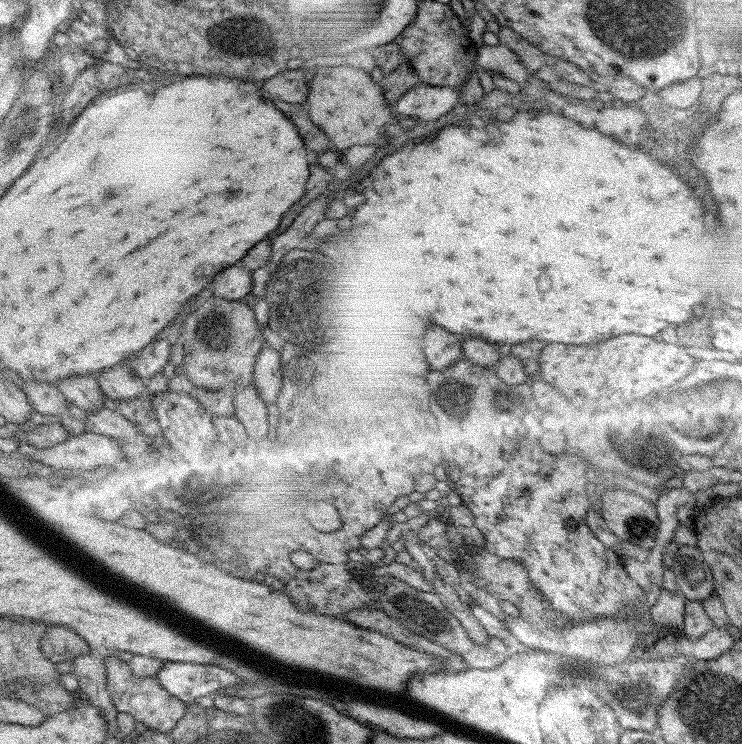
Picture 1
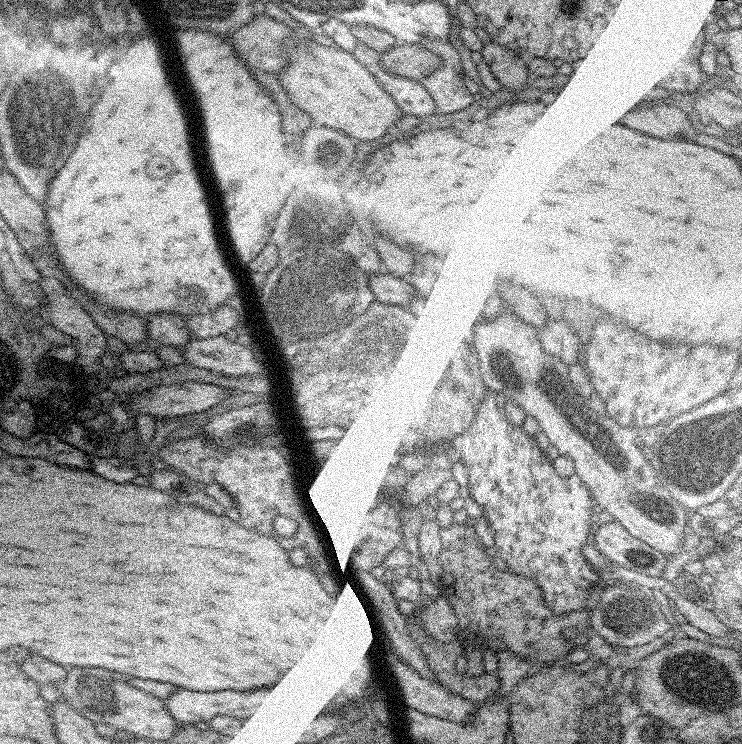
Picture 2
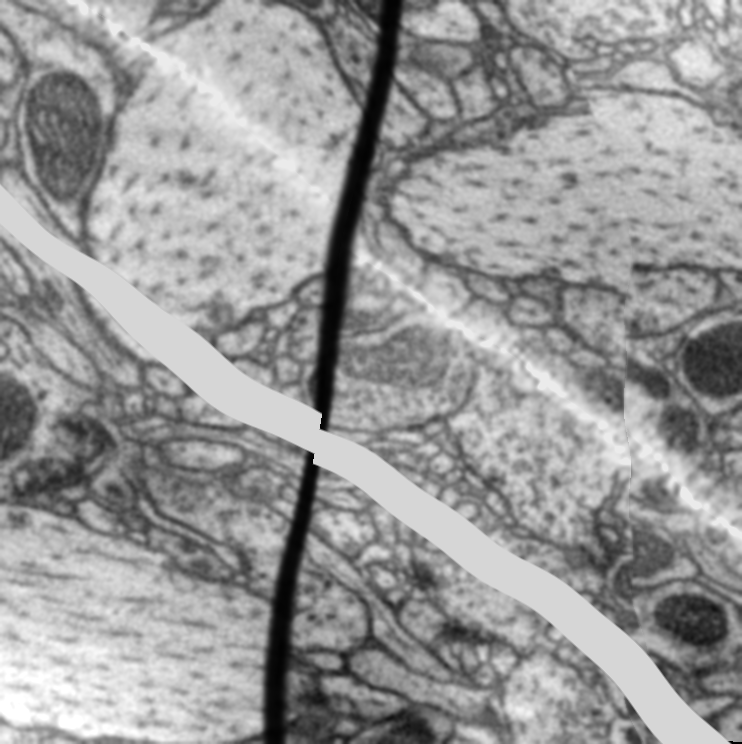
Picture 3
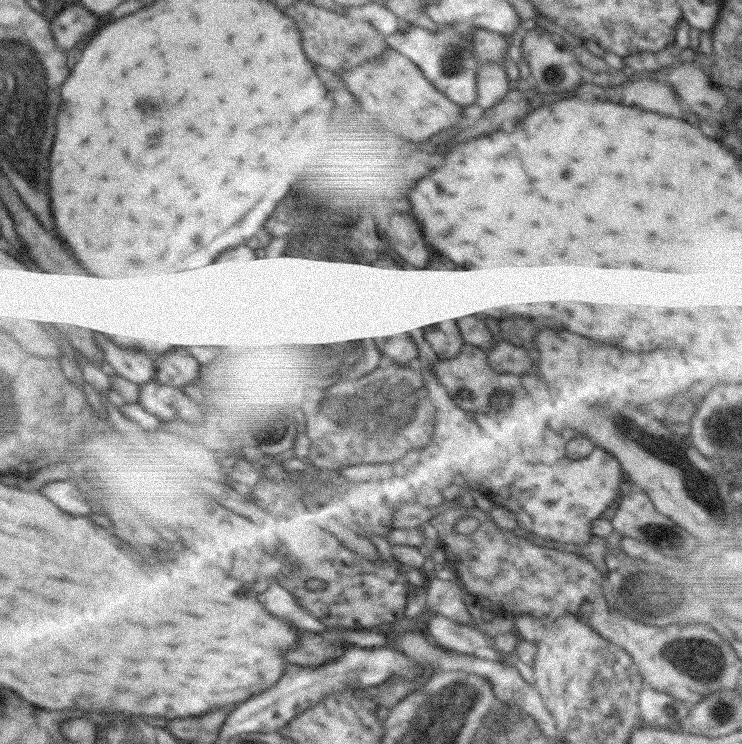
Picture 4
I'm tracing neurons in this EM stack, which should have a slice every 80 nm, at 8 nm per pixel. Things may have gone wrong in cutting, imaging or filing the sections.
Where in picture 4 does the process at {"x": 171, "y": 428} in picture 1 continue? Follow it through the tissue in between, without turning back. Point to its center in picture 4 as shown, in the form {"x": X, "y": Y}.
{"x": 166, "y": 403}

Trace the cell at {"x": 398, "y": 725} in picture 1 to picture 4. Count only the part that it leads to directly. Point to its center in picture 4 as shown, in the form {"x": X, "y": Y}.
{"x": 421, "y": 735}

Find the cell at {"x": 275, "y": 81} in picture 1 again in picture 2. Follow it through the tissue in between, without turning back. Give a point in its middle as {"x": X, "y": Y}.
{"x": 260, "y": 41}

